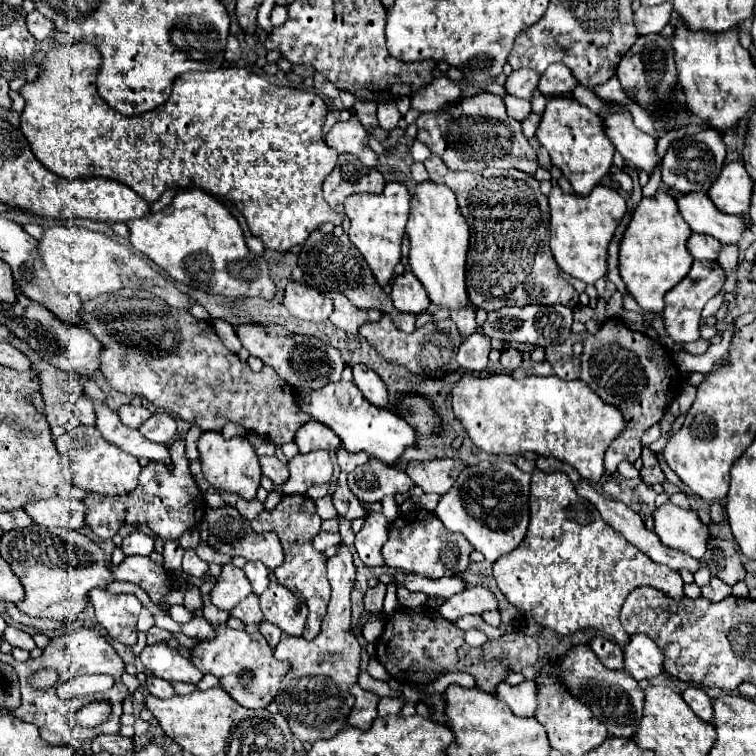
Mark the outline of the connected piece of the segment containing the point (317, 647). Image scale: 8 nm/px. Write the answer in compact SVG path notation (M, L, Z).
M341 544L341 552L337 556L327 560L327 578L331 584L331 600L319 636L313 640L303 636L283 636L273 652L277 660L291 662L291 670L283 678L275 702L279 704L279 712L289 722L291 732L301 742L315 742L335 736L345 726L355 702L349 694L349 686L357 682L361 646L351 624L349 594L355 580L355 566L345 544Z

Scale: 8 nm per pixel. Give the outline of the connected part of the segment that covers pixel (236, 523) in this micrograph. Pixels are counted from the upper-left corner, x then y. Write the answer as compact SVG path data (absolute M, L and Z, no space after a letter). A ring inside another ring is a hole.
M221 506L221 508L209 508L205 512L205 520L209 522L209 540L207 544L223 554L229 556L243 556L245 560L259 560L263 562L269 570L275 570L281 562L283 562L283 548L279 538L275 536L275 532L253 532L249 520L245 520L237 508L233 506Z

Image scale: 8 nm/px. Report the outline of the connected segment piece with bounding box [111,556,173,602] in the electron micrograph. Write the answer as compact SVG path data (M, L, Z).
M125 556L119 566L111 566L111 574L115 580L139 584L153 602L159 602L173 586L173 578L165 572L165 568L143 556Z

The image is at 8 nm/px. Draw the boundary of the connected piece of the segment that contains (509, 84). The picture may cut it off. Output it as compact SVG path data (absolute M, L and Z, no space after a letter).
M519 68L519 70L513 70L509 76L507 76L507 82L505 82L505 90L517 98L523 98L523 100L529 100L531 98L531 92L537 88L537 82L539 82L539 74L535 70L529 70L529 68Z

